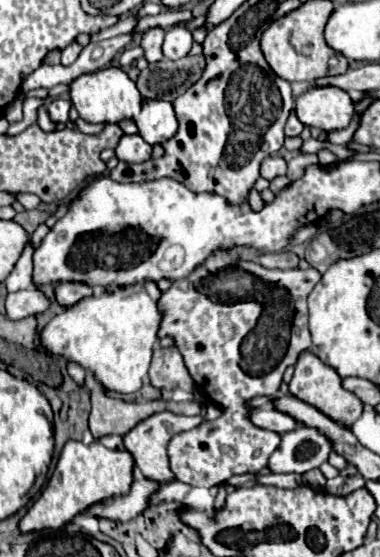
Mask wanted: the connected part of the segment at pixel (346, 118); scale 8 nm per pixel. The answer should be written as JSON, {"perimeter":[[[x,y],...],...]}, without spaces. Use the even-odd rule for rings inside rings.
{"perimeter":[[[316,85],[298,95],[294,111],[304,125],[334,131],[348,127],[354,117],[354,101],[338,87]]]}

